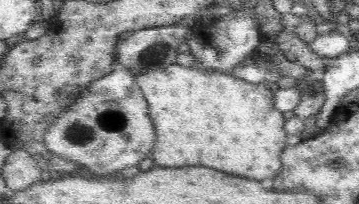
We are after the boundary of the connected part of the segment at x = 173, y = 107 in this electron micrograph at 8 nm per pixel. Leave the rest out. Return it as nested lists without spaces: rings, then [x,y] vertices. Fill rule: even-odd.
[[[179,64],[163,68],[150,68],[141,75],[135,74],[135,81],[141,87],[149,103],[148,116],[153,122],[157,141],[149,157],[155,166],[166,168],[183,165],[205,165],[237,177],[267,179],[281,169],[281,152],[286,148],[287,134],[284,130],[283,112],[273,105],[273,91],[264,83],[249,83],[221,72],[209,72],[197,67]]]

